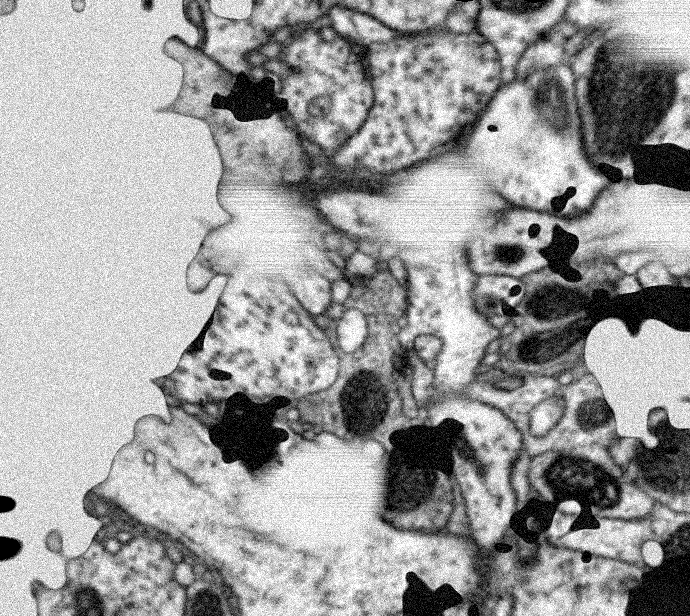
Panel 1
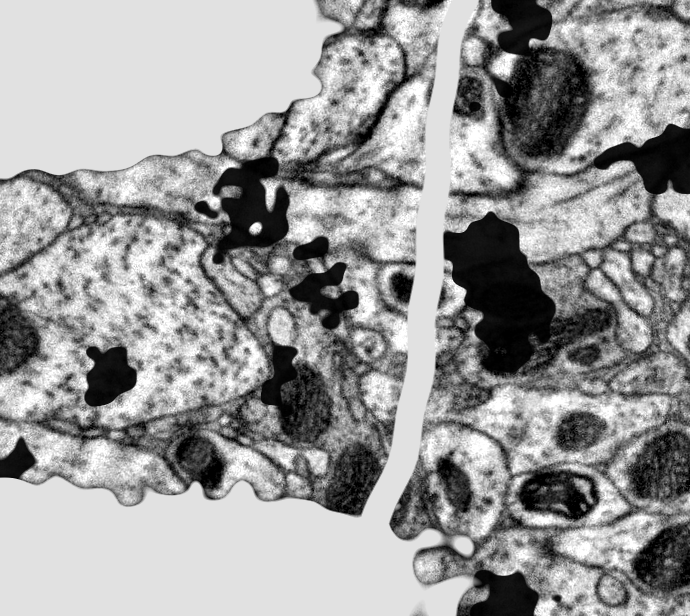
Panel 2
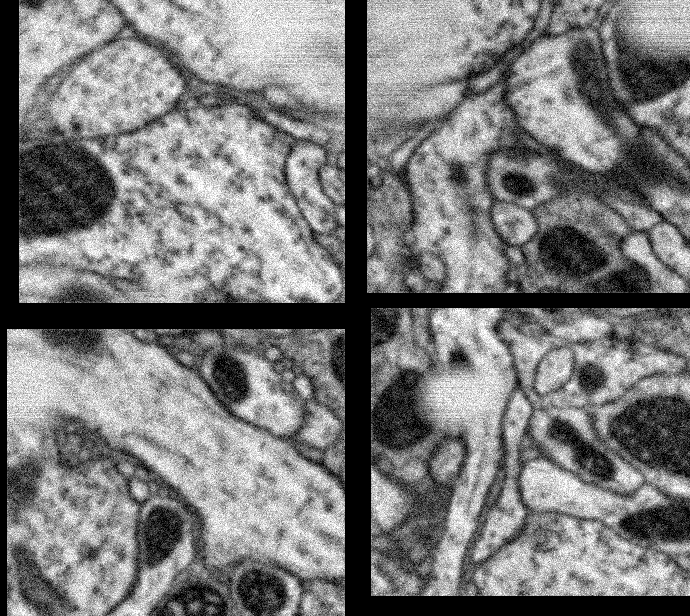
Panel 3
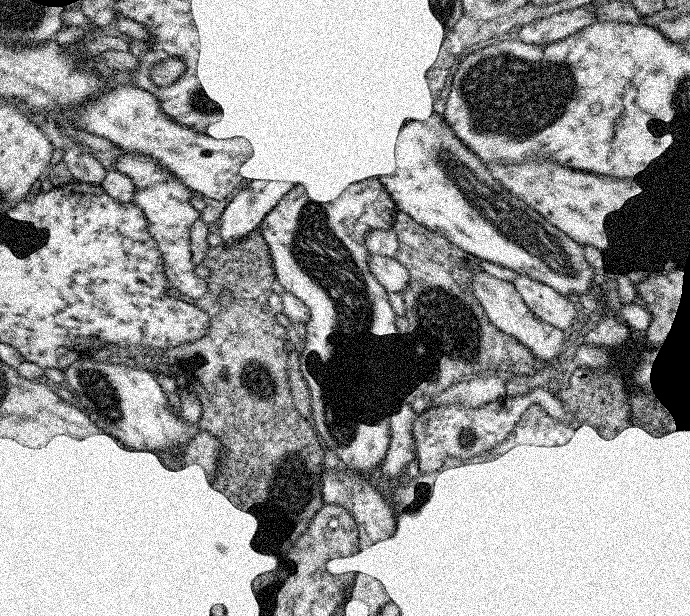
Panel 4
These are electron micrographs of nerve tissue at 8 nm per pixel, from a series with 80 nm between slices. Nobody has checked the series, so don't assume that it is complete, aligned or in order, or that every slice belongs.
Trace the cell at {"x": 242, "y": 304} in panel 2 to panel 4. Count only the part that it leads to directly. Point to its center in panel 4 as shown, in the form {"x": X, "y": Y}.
{"x": 168, "y": 201}

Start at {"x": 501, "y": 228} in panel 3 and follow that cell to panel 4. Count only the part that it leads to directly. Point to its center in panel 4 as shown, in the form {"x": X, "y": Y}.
{"x": 393, "y": 276}

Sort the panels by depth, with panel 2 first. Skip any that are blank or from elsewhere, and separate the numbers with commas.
2, 1, 3, 4

